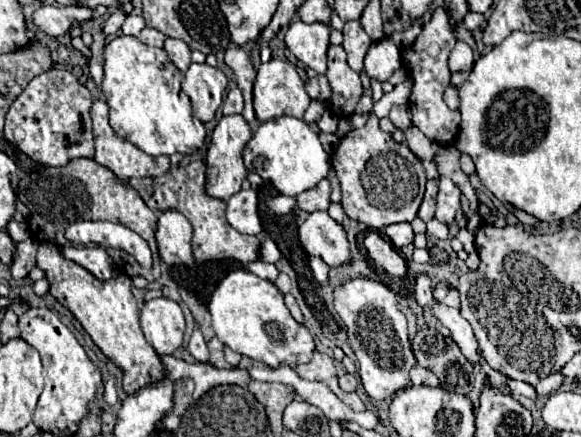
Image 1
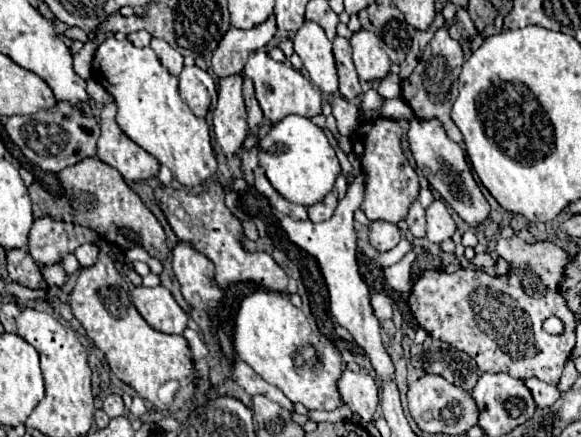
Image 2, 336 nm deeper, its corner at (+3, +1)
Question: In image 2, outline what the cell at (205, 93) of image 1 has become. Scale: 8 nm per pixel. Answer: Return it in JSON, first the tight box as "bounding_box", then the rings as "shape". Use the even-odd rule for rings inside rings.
{"bounding_box":[180,66,217,118],"shape":[[[184,66],[180,74],[180,96],[196,116],[204,118],[211,109],[211,99],[217,96],[216,83],[198,66]]]}

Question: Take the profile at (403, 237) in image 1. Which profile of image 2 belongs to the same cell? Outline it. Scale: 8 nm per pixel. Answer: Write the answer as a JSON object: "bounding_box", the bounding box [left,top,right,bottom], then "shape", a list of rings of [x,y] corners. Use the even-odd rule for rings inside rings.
{"bounding_box":[370,222,400,252],"shape":[[[372,222],[370,228],[370,244],[380,250],[388,252],[400,242],[400,228],[390,222]]]}

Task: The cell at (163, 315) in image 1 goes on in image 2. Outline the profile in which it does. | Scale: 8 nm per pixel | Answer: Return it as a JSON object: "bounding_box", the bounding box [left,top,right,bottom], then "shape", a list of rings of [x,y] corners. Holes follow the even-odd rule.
{"bounding_box":[132,286,188,334],"shape":[[[164,286],[156,288],[134,288],[132,302],[138,308],[140,316],[158,332],[164,334],[182,334],[186,330],[188,316],[176,304],[170,290]]]}

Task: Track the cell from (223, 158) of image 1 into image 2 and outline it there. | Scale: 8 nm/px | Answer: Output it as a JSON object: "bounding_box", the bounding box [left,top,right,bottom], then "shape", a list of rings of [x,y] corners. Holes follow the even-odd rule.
{"bounding_box":[214,76,248,158],"shape":[[[226,76],[220,80],[218,106],[214,110],[216,146],[226,158],[234,158],[246,136],[248,124],[242,98],[242,76]]]}

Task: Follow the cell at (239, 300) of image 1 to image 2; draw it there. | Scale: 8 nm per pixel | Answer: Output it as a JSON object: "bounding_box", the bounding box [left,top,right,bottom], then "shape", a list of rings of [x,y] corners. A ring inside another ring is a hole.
{"bounding_box":[234,290,342,410],"shape":[[[256,290],[242,298],[234,320],[234,352],[268,384],[278,386],[292,402],[302,402],[308,410],[334,410],[342,406],[336,388],[342,374],[340,354],[314,336],[306,316],[288,296]]]}

